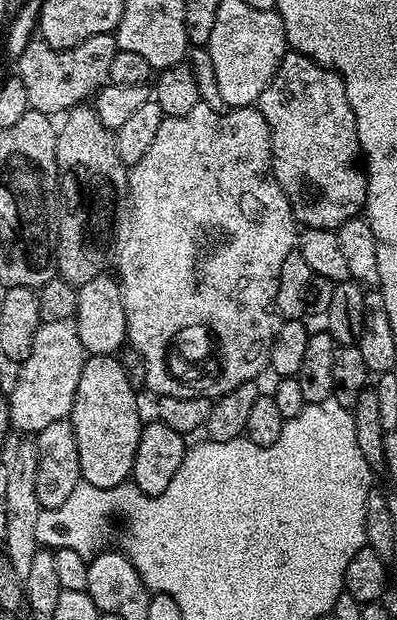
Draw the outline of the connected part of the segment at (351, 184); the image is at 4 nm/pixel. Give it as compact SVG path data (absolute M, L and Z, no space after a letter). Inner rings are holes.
M287 51L276 75L264 87L256 102L270 128L270 158L274 178L290 198L295 222L312 229L337 230L349 217L357 217L366 208L366 170L358 142L358 120L348 103L346 84L340 74L326 69L308 55ZM314 192L318 201L306 201L305 193Z

